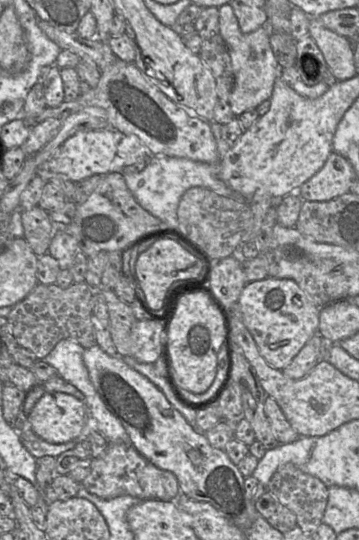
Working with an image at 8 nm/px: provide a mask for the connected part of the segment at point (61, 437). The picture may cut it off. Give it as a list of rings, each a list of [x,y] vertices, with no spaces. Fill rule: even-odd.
[[[46,393],[28,414],[32,431],[42,440],[63,444],[77,438],[85,425],[86,404],[65,393]]]

